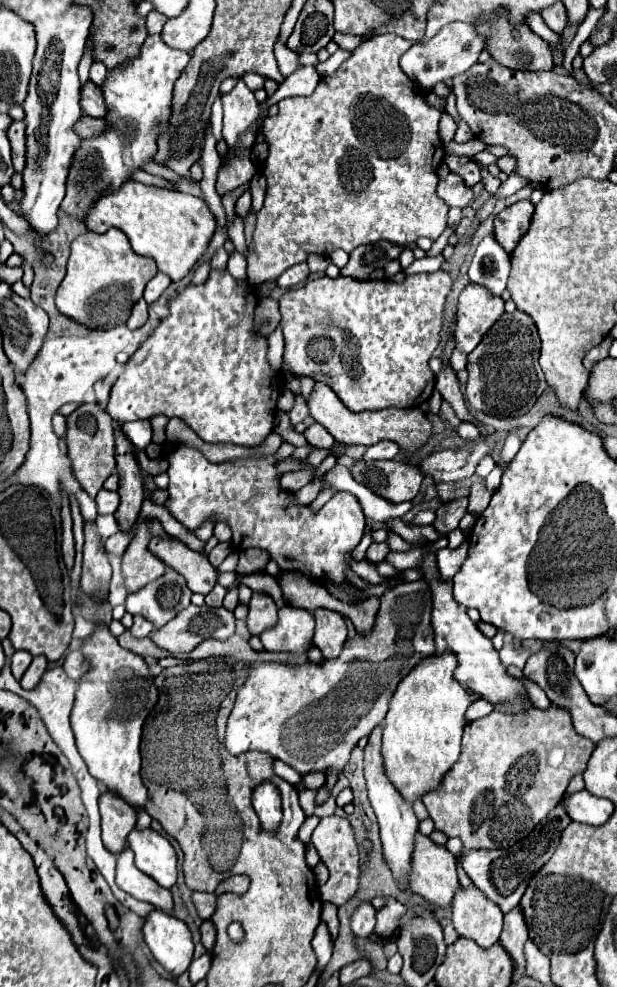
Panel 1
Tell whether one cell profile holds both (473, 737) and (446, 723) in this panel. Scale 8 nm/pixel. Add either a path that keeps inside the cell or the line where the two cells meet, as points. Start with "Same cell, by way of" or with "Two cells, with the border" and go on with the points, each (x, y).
Two cells, with the border (422, 799), (426, 794), (432, 793), (432, 790), (435, 790), (443, 782), (444, 776), (456, 765), (461, 754), (463, 729), (467, 722)

